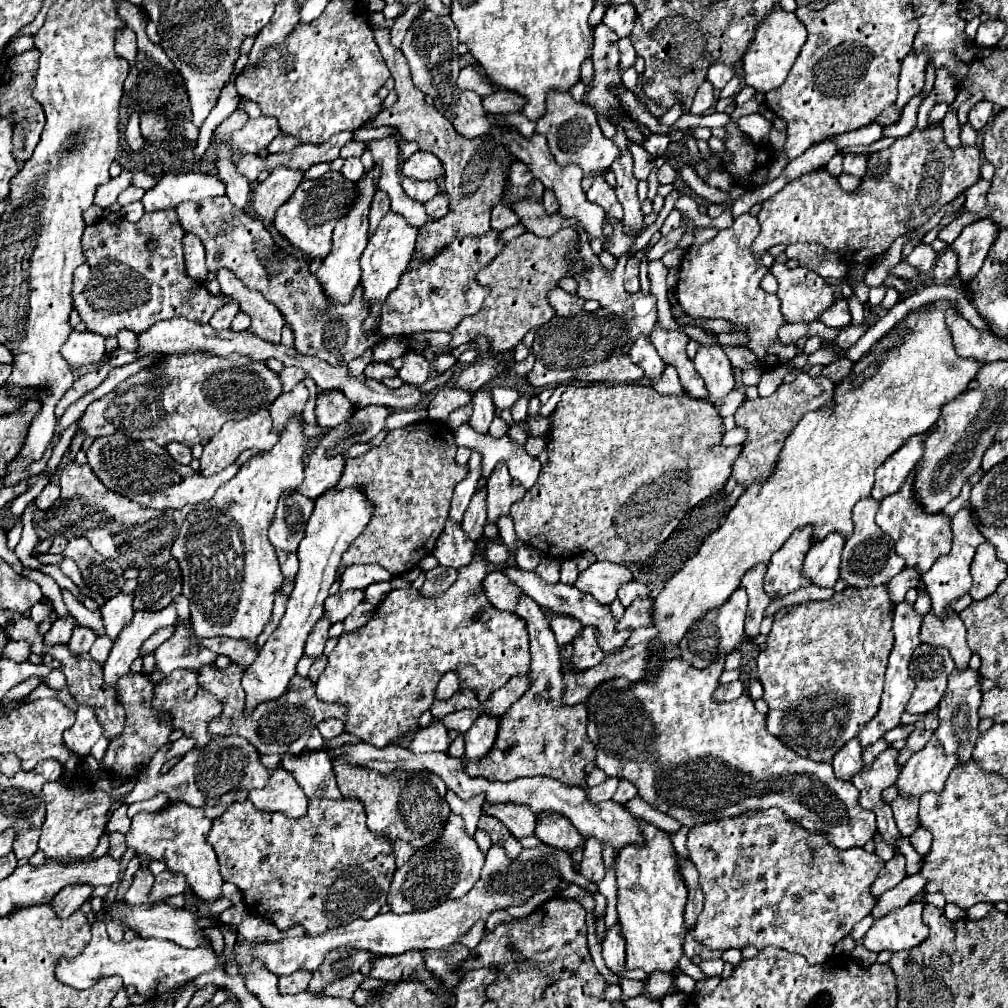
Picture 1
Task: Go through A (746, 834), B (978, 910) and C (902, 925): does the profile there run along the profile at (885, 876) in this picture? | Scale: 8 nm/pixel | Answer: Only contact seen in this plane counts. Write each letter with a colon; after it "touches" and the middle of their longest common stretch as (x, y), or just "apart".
A: touches (873, 881)
B: apart
C: apart

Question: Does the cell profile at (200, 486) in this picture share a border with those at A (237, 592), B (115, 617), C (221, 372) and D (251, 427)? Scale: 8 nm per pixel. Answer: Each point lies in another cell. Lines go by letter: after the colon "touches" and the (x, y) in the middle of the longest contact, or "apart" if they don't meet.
A: touches (218, 488)
B: apart
C: touches (133, 439)
D: touches (217, 472)

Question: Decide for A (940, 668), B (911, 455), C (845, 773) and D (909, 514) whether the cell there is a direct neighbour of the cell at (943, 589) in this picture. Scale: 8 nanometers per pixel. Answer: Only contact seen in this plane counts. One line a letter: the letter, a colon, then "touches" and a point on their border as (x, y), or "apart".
A: apart
B: apart
C: apart
D: touches (942, 554)

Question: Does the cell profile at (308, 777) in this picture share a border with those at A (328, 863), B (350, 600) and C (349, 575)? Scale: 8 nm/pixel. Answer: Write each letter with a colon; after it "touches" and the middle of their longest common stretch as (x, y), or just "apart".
A: touches (325, 799)
B: apart
C: apart

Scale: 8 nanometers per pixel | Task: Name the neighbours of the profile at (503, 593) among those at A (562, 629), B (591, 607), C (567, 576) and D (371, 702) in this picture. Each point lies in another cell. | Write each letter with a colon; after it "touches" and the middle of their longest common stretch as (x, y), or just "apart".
A: apart
B: touches (510, 580)
C: apart
D: touches (487, 597)

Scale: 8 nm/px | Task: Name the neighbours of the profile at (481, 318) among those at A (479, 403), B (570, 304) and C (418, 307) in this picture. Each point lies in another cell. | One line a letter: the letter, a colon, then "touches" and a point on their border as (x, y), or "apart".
A: apart
B: touches (549, 300)
C: touches (481, 286)

